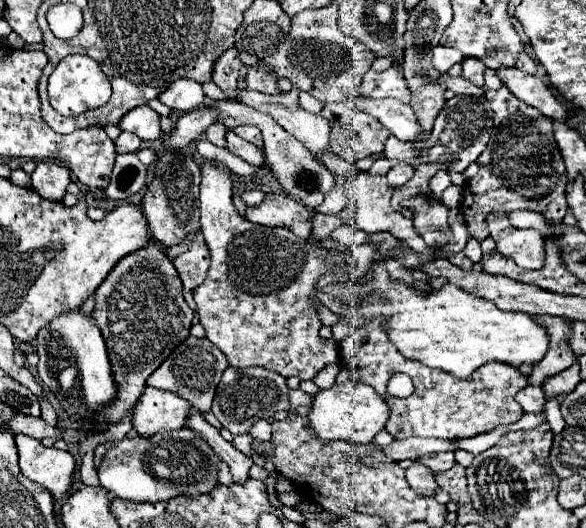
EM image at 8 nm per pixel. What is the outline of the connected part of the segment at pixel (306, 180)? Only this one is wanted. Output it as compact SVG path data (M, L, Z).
M216 101L212 105L212 109L220 111L220 121L226 127L238 127L238 125L254 125L262 131L264 135L264 143L266 143L266 163L272 167L274 175L278 177L282 191L290 197L294 197L296 201L304 203L306 207L316 209L322 203L322 195L334 187L334 175L320 163L314 161L312 153L308 153L308 149L296 141L296 137L292 137L290 133L286 133L270 115L260 113L252 107L246 107L238 101Z

